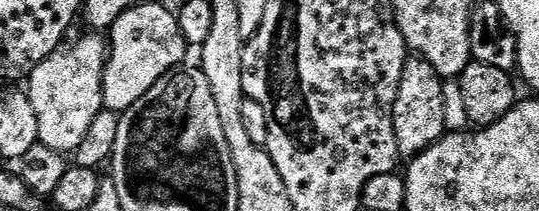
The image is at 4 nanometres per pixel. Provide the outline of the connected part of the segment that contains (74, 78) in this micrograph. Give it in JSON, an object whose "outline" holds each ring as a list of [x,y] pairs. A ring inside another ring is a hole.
{"outline":[[[88,34],[71,46],[62,46],[46,61],[41,61],[27,82],[27,93],[39,120],[40,143],[64,154],[76,151],[95,118],[105,108],[103,82],[110,45],[102,35]]]}

